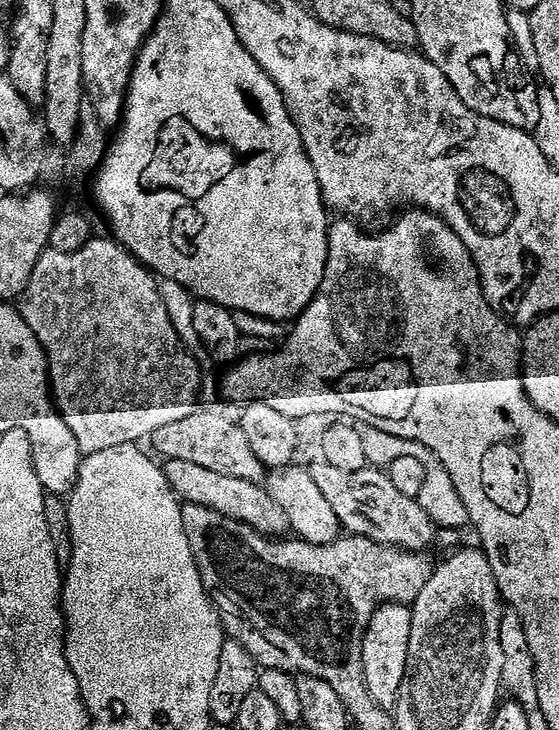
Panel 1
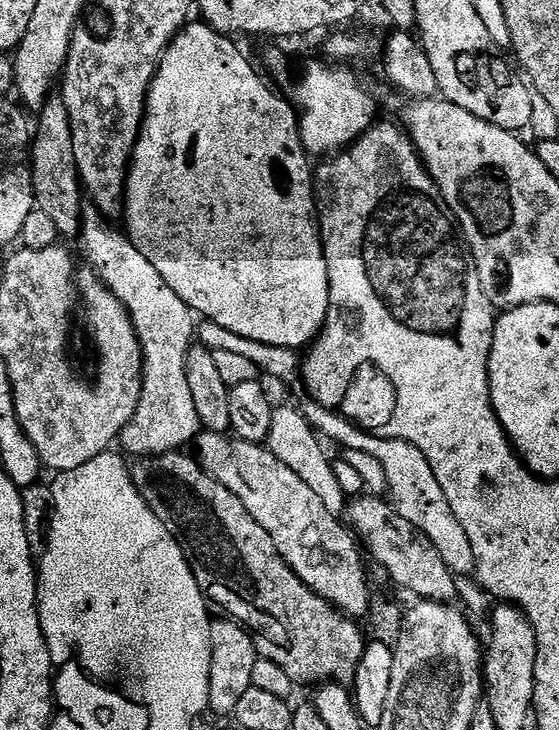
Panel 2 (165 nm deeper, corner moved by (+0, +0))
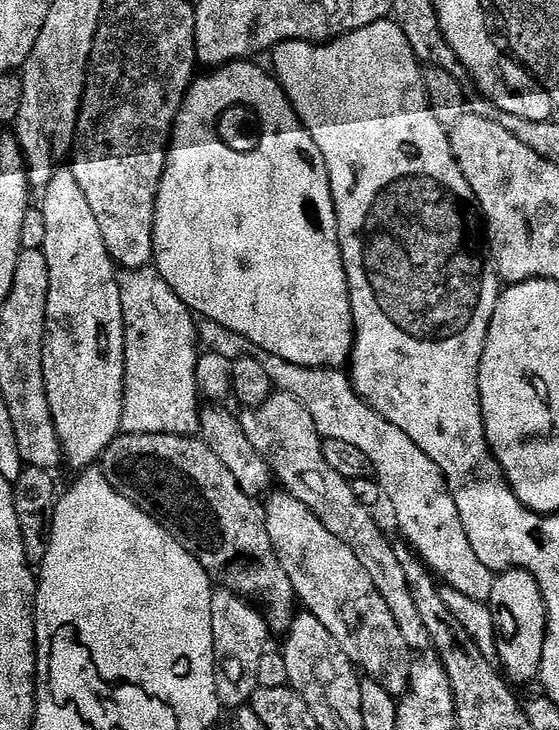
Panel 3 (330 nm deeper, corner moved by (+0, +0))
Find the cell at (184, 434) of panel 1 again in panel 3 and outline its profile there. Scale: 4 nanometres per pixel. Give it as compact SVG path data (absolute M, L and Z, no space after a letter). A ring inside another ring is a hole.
M283 490L266 504L266 512L270 517L270 542L281 566L293 582L293 590L299 603L304 603L308 607L305 609L316 616L318 622L326 626L326 630L330 630L330 634L334 634L343 655L364 676L373 676L390 695L396 696L395 698L403 697L410 687L414 652L400 633L399 624L391 613L386 598L376 588L376 576L372 572L368 573L369 565L362 559L360 552L346 540L334 535L325 521L319 515L316 517L304 503L301 497Z

